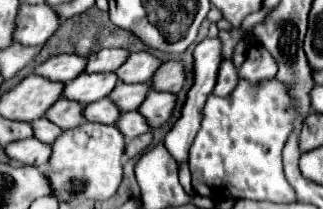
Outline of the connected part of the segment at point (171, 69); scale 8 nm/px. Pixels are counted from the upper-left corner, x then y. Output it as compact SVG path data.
M174 60L162 64L150 78L152 90L168 90L176 94L182 88L182 84L184 84L184 70L182 64Z

